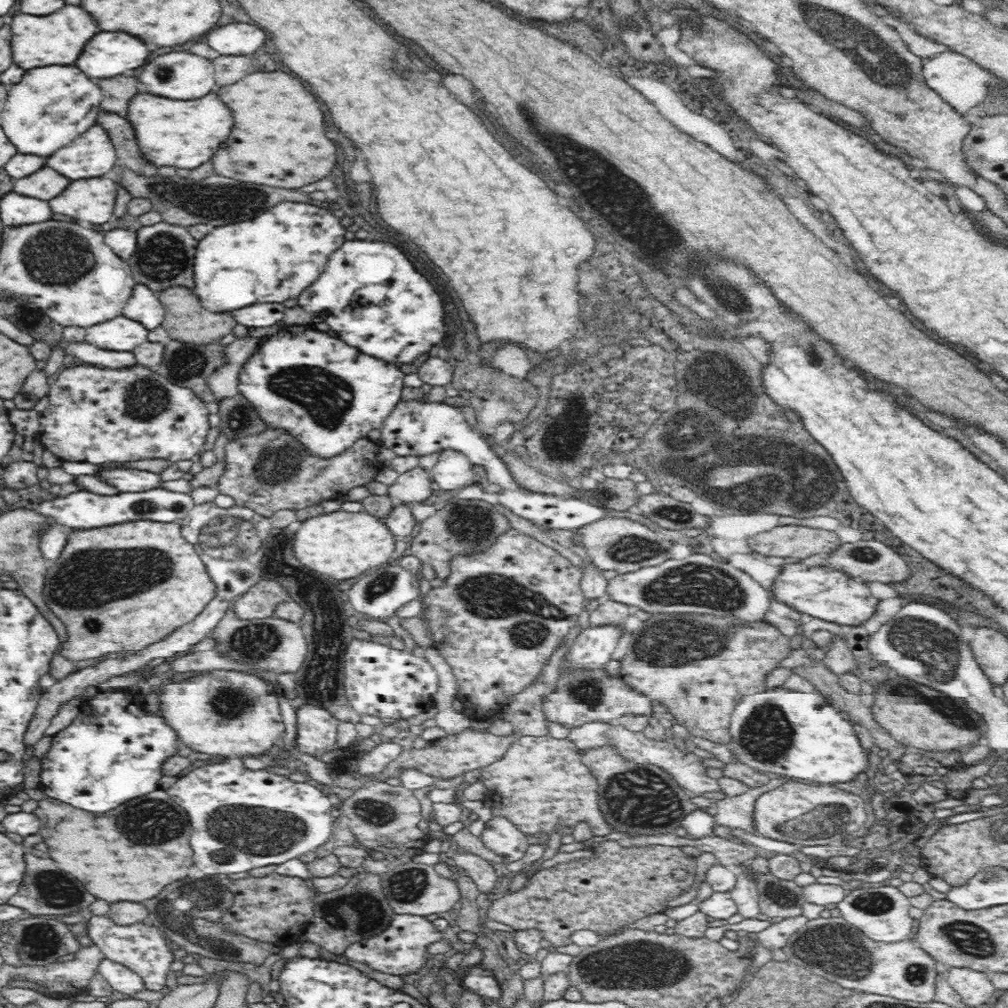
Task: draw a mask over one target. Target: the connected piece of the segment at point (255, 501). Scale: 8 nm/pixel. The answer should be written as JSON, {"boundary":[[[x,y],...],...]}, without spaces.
{"boundary":[[[268,428],[260,434],[229,441],[226,468],[219,478],[220,492],[235,498],[238,506],[270,518],[277,510],[300,510],[320,500],[346,494],[354,486],[375,480],[383,468],[378,462],[380,444],[367,437],[358,439],[343,454],[328,459],[312,456],[303,444],[292,438],[278,428]]]}

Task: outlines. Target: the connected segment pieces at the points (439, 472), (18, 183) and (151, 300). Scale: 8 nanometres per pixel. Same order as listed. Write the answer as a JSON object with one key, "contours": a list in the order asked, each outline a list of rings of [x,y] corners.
{"contours":[[[[445,449],[440,452],[438,462],[431,474],[434,482],[442,490],[456,490],[462,486],[470,486],[474,478],[474,466],[463,453],[453,449]]],[[[46,166],[46,168],[38,170],[38,172],[30,174],[30,178],[14,180],[13,188],[22,196],[50,200],[50,198],[58,196],[68,184],[70,184],[70,180],[62,178],[62,174],[58,174],[56,170]]],[[[136,284],[132,298],[126,301],[122,314],[126,318],[134,318],[136,322],[142,322],[148,330],[158,328],[164,320],[162,304],[154,296],[154,292],[144,284]]]]}

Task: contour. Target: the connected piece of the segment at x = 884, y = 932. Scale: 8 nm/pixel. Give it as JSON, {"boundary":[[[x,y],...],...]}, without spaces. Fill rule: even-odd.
{"boundary":[[[863,885],[848,894],[842,902],[838,903],[841,918],[851,927],[862,931],[864,935],[874,941],[896,943],[907,940],[912,932],[914,919],[910,917],[910,898],[907,898],[898,887],[877,885]]]}

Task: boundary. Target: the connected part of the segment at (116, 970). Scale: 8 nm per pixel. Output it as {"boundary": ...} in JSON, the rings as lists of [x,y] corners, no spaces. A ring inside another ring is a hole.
{"boundary":[[[102,959],[102,962],[99,962],[99,973],[119,997],[131,998],[134,994],[147,989],[139,974],[119,962]]]}

